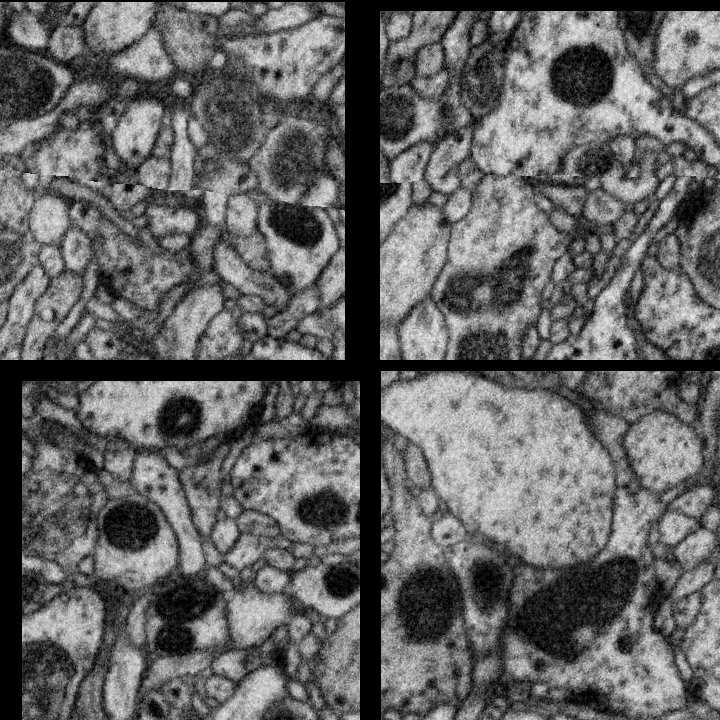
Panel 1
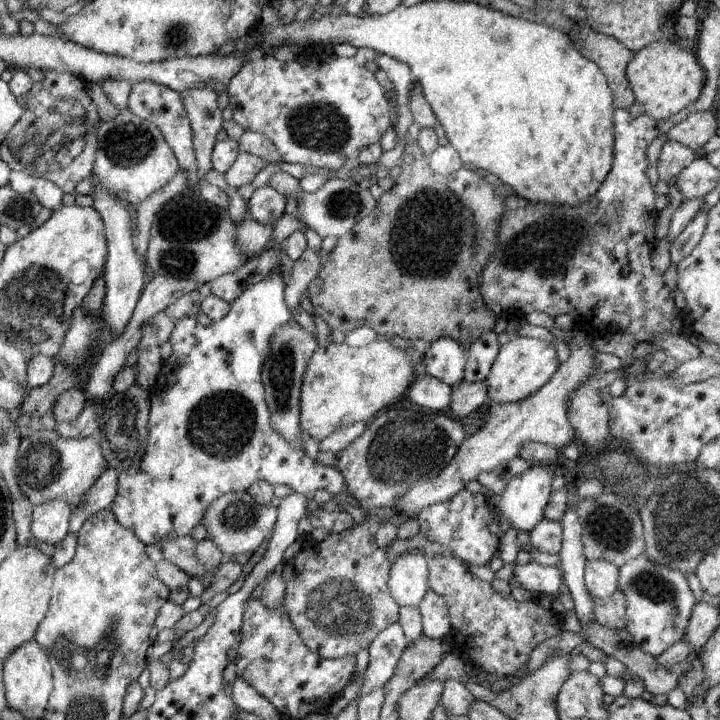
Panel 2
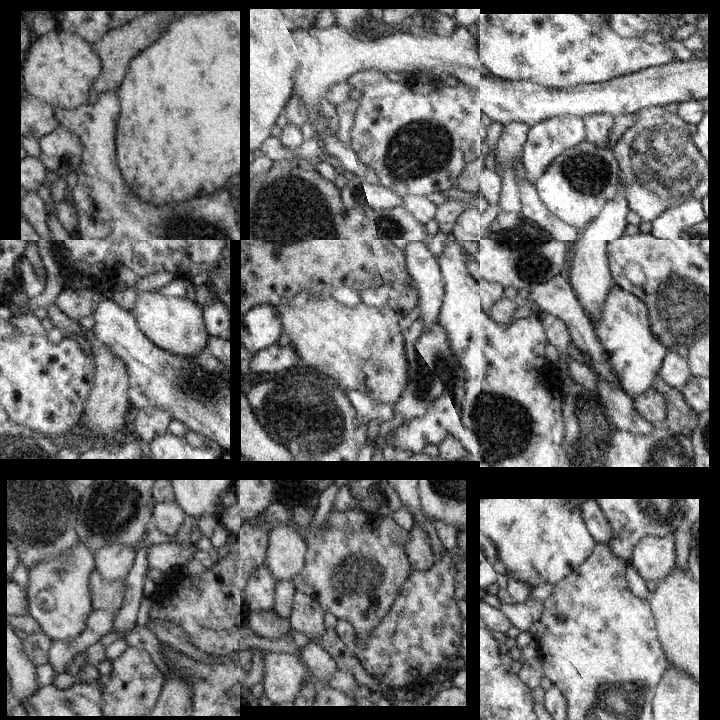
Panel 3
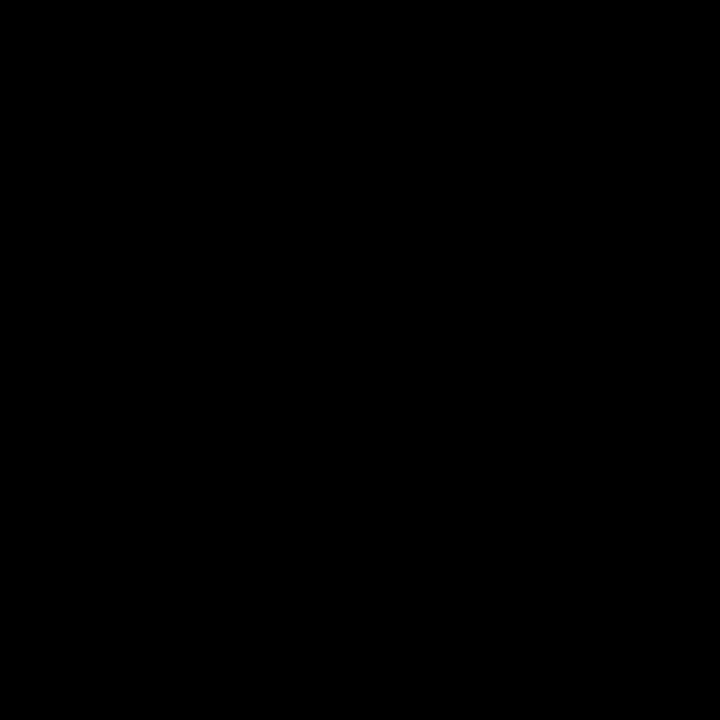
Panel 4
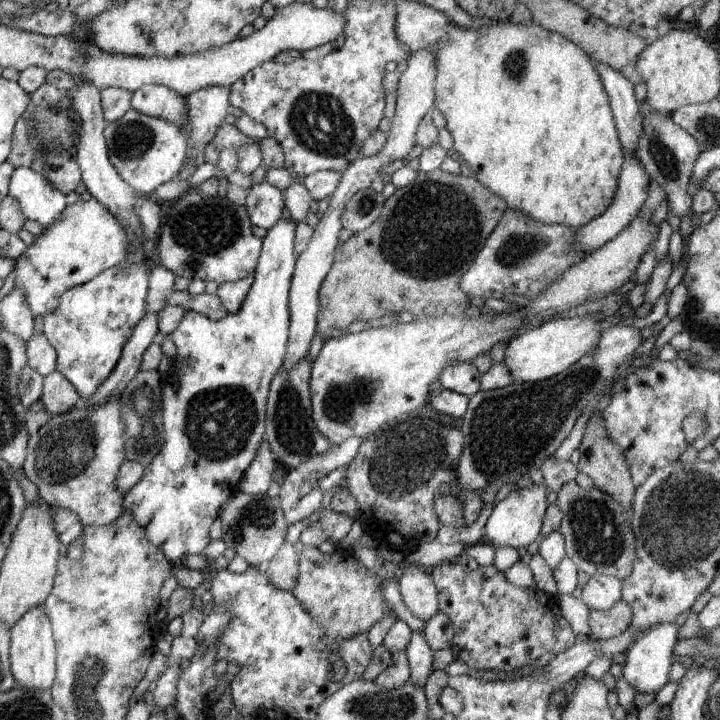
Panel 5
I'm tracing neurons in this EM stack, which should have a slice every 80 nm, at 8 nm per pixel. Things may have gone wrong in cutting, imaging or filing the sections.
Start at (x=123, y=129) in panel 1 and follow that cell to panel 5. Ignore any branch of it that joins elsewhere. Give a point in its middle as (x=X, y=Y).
(x=517, y=521)

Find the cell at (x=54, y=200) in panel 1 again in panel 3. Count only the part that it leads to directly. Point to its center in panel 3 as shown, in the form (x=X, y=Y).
(x=284, y=554)

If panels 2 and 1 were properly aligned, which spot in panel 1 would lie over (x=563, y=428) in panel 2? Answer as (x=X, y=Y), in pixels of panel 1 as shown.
(x=169, y=69)

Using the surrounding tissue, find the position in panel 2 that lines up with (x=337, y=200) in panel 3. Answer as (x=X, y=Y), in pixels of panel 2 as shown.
(x=383, y=209)

